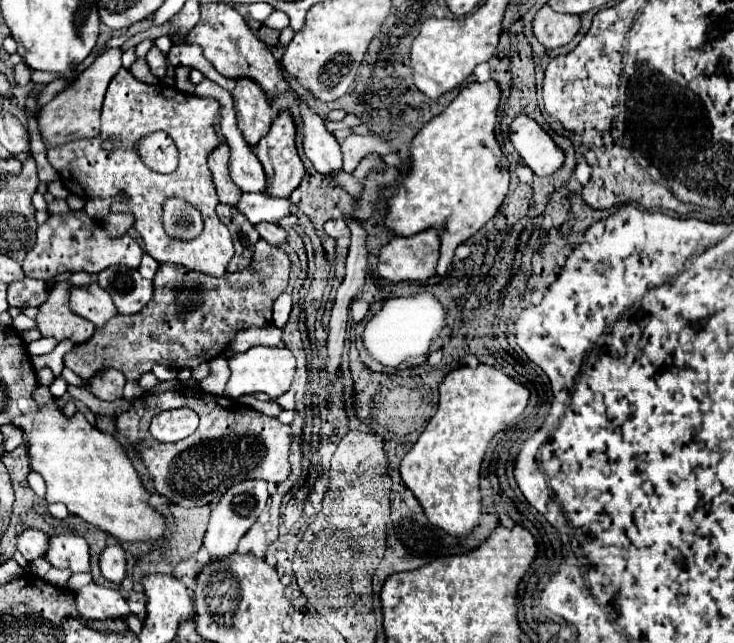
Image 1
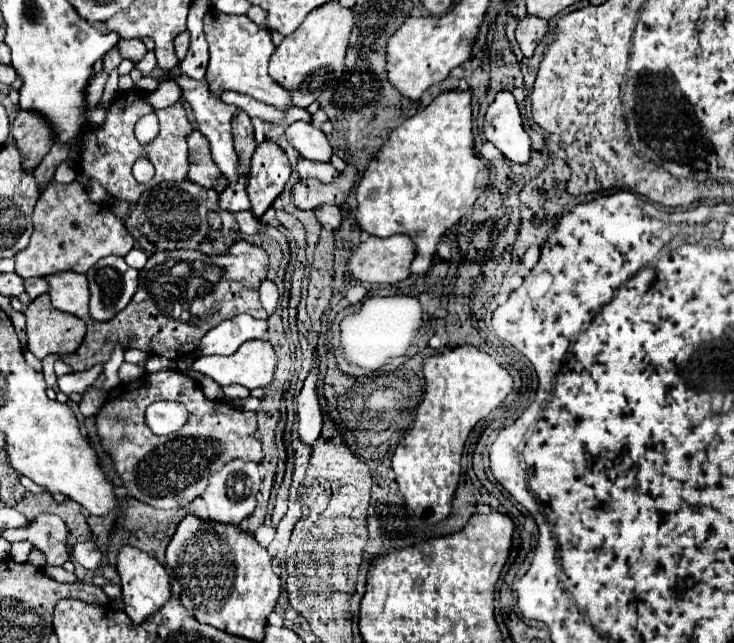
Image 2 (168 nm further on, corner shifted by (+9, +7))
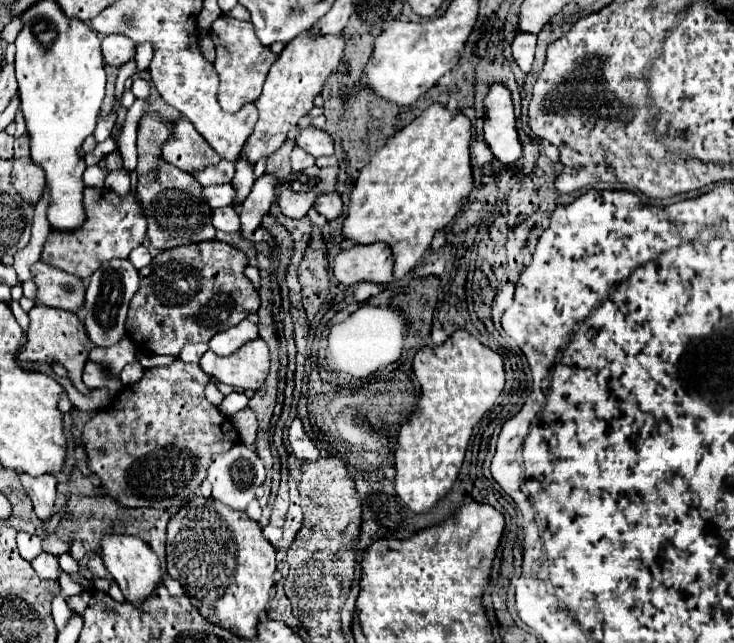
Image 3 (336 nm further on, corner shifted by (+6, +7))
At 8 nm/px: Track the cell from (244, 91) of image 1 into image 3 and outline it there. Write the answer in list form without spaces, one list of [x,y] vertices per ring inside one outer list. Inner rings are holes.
[[[245,154],[239,156],[239,160],[235,162],[235,178],[233,178],[233,188],[237,190],[237,202],[243,202],[249,192],[251,192],[251,186],[255,182],[255,170],[253,170],[253,164],[245,158]]]

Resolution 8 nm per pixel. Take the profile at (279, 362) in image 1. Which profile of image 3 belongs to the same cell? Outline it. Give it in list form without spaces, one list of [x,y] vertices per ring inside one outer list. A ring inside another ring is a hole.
[[[257,338],[225,358],[209,350],[203,354],[199,366],[215,380],[237,390],[259,390],[269,374],[269,346]]]

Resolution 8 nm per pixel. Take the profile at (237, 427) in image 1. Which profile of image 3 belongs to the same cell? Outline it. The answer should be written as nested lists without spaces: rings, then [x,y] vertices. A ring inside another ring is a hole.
[[[175,360],[171,366],[149,368],[145,370],[139,384],[135,382],[123,390],[121,400],[99,410],[87,422],[83,442],[89,454],[89,468],[101,478],[103,488],[109,488],[109,496],[121,506],[185,506],[185,502],[189,502],[189,498],[207,478],[211,458],[239,442],[239,432],[229,424],[229,420],[225,432],[225,416],[211,402],[207,402],[204,394],[207,382],[209,378],[198,364],[183,364],[181,360]]]

